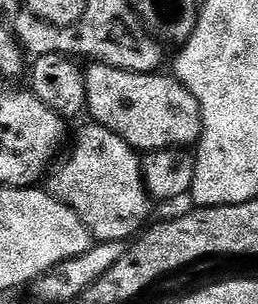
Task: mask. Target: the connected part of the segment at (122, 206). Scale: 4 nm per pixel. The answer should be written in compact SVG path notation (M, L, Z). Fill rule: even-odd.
M86 123L78 133L78 142L70 158L64 161L57 166L58 173L56 169L49 174L48 192L80 215L95 242L126 243L137 238L151 224L152 198L142 178L139 154L131 145L124 143L120 135L102 125Z

